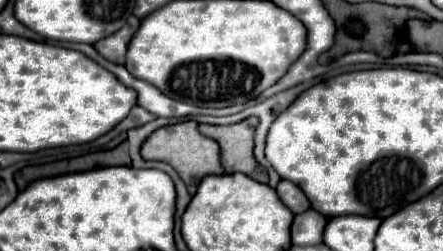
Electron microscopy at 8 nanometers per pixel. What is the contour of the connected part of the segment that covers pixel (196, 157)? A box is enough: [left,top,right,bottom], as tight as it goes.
[141,120,223,194]

